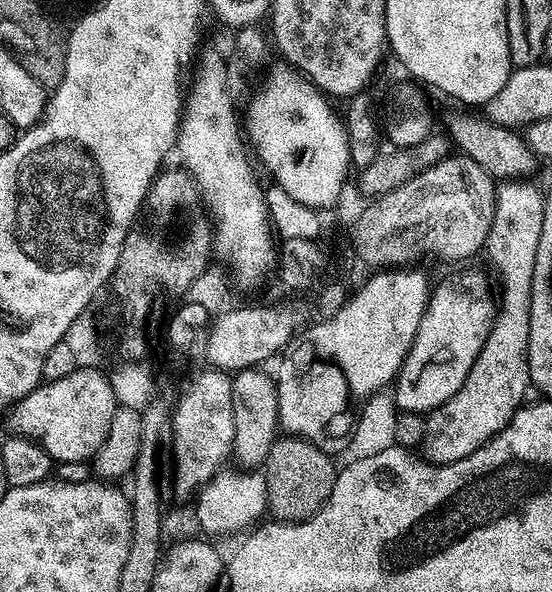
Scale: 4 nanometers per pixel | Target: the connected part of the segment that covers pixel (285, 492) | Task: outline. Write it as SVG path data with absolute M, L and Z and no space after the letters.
M291 435L274 440L263 465L268 515L277 522L300 522L309 519L325 505L325 499L331 494L333 484L337 481L337 474L333 456L319 450L311 442Z

